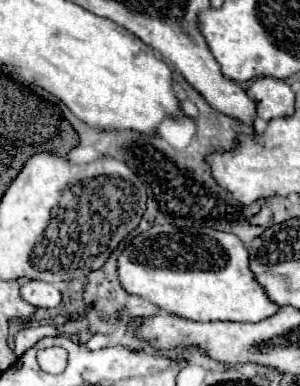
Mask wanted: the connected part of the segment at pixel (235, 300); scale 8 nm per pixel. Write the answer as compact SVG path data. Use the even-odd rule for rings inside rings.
M154 224L148 232L136 236L134 244L126 246L118 260L118 276L126 292L188 320L260 322L280 310L276 302L270 302L264 286L256 282L242 240L212 228L186 230Z

